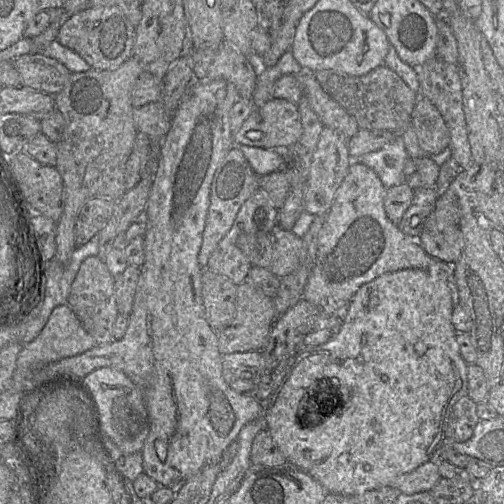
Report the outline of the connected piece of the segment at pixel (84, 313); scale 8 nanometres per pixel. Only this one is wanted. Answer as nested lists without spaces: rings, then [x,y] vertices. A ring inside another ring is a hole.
[[[91,256],[82,262],[68,295],[68,306],[78,316],[97,344],[107,344],[116,340],[113,337],[113,326],[119,313],[114,282],[115,278],[109,272],[106,263],[98,256]]]

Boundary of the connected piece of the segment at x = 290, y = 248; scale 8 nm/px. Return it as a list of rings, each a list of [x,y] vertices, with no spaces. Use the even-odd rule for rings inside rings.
[[[278,224],[268,233],[240,234],[237,245],[252,266],[266,268],[282,278],[298,268],[304,244],[302,238]]]

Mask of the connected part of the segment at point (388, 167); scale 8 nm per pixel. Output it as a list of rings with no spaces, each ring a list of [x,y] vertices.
[[[398,133],[390,143],[384,145],[382,148],[368,152],[362,155],[359,159],[353,161],[359,161],[372,168],[379,176],[384,187],[388,189],[392,186],[400,185],[403,182],[406,182],[404,167],[408,158],[409,155],[404,146],[402,134]]]

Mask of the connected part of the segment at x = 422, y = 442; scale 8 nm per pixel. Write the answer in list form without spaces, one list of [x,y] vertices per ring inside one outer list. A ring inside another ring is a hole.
[[[409,268],[409,269],[403,269],[403,270],[398,270],[398,271],[393,271],[393,272],[387,272],[387,273],[384,273],[384,274],[382,274],[382,275],[380,275],[380,276],[378,276],[378,277],[377,277],[377,278],[375,278],[375,279],[374,279],[374,280],[372,280],[372,281],[370,281],[370,282],[367,282],[367,283],[365,283],[365,284],[363,284],[363,285],[362,285],[362,286],[361,286],[361,287],[360,287],[360,288],[359,288],[359,289],[358,289],[358,290],[357,290],[357,292],[356,292],[356,293],[355,293],[355,295],[354,295],[354,296],[353,296],[353,297],[352,297],[352,299],[351,299],[351,300],[350,300],[350,302],[349,302],[349,303],[348,303],[348,305],[347,305],[347,307],[346,307],[346,309],[345,309],[345,310],[344,310],[344,312],[343,312],[343,322],[342,322],[342,325],[341,325],[341,328],[340,328],[340,330],[339,330],[339,331],[338,331],[338,333],[337,333],[337,334],[336,334],[336,335],[334,335],[334,336],[333,336],[333,337],[331,337],[331,338],[330,338],[330,339],[329,339],[329,340],[328,340],[328,341],[327,341],[327,342],[326,342],[326,343],[324,343],[324,344],[321,344],[321,345],[317,345],[317,346],[305,346],[305,345],[303,345],[303,342],[302,342],[302,344],[301,344],[301,346],[300,346],[300,348],[299,348],[299,349],[298,349],[298,351],[297,351],[297,353],[296,353],[296,354],[295,354],[295,356],[294,356],[294,357],[293,357],[293,358],[292,358],[292,359],[291,359],[291,362],[290,362],[290,365],[289,365],[289,367],[288,367],[288,370],[287,370],[287,372],[286,372],[286,374],[285,374],[285,376],[284,376],[284,378],[283,378],[283,379],[282,379],[282,381],[281,381],[281,382],[280,382],[280,384],[279,384],[279,385],[278,385],[278,387],[277,387],[277,388],[276,388],[276,390],[275,390],[275,392],[274,392],[274,393],[273,393],[273,394],[272,394],[272,395],[271,395],[271,397],[270,397],[270,398],[269,398],[269,399],[268,399],[268,401],[266,401],[266,402],[265,402],[265,410],[264,410],[264,427],[265,427],[265,428],[266,428],[266,429],[267,429],[267,430],[268,430],[268,431],[269,431],[269,433],[270,433],[270,435],[271,435],[271,437],[272,437],[272,438],[273,438],[273,440],[274,440],[274,442],[275,442],[275,443],[276,443],[276,445],[277,445],[277,446],[278,446],[278,448],[279,448],[279,450],[280,450],[280,452],[281,452],[281,453],[282,453],[282,455],[283,455],[283,456],[284,456],[284,457],[285,457],[285,460],[286,460],[286,463],[287,463],[287,464],[291,464],[291,465],[293,465],[293,466],[295,466],[295,467],[297,467],[297,468],[298,468],[298,469],[300,469],[300,470],[302,470],[302,471],[304,471],[304,472],[306,472],[306,473],[307,473],[307,474],[309,474],[309,475],[310,475],[310,476],[311,476],[311,477],[312,477],[312,478],[314,478],[314,479],[315,479],[315,480],[316,480],[316,481],[317,481],[317,482],[319,482],[319,483],[320,483],[320,484],[321,484],[321,485],[322,485],[322,487],[323,487],[323,488],[324,488],[324,489],[325,489],[325,490],[326,490],[326,492],[327,492],[327,493],[332,493],[332,494],[336,494],[336,495],[338,495],[338,496],[343,496],[343,495],[358,495],[358,494],[362,494],[362,493],[364,493],[364,492],[366,492],[366,491],[369,491],[369,490],[373,490],[373,489],[377,489],[377,488],[380,488],[380,487],[384,487],[384,486],[393,486],[393,487],[394,487],[394,483],[395,483],[395,482],[396,482],[396,479],[397,479],[397,478],[398,478],[398,477],[400,477],[400,476],[401,476],[401,475],[404,475],[404,474],[406,474],[406,473],[409,473],[409,472],[411,472],[411,471],[413,471],[413,470],[415,470],[415,469],[416,469],[416,468],[418,468],[418,467],[419,467],[419,466],[420,466],[420,465],[422,465],[422,464],[424,464],[424,463],[425,463],[425,462],[427,462],[427,461],[430,461],[430,460],[431,460],[431,459],[432,459],[432,458],[435,458],[435,456],[436,456],[436,451],[437,451],[437,449],[438,449],[438,448],[439,448],[439,447],[440,447],[440,446],[441,446],[441,444],[442,444],[442,443],[444,443],[444,442],[446,442],[446,440],[445,440],[445,424],[446,424],[446,420],[447,420],[447,417],[448,417],[448,415],[449,415],[449,412],[450,412],[450,410],[451,410],[451,408],[452,408],[452,406],[453,406],[453,405],[454,405],[454,404],[455,404],[455,403],[456,403],[456,402],[457,402],[457,401],[458,401],[458,400],[459,400],[459,399],[460,399],[460,398],[461,398],[461,397],[463,397],[463,396],[465,396],[465,395],[467,395],[467,367],[468,367],[468,364],[467,364],[467,363],[466,363],[466,362],[465,362],[465,360],[464,360],[464,359],[463,359],[463,358],[462,358],[462,356],[461,356],[461,354],[460,354],[460,351],[459,351],[459,346],[458,346],[458,344],[457,344],[457,341],[456,341],[456,330],[455,330],[455,329],[454,329],[454,327],[453,327],[453,325],[452,325],[452,322],[451,322],[451,317],[452,317],[452,310],[453,310],[453,307],[454,307],[454,305],[455,305],[455,304],[456,304],[456,303],[457,303],[457,302],[456,302],[456,298],[455,298],[455,293],[454,293],[454,288],[453,288],[453,281],[451,281],[451,280],[449,280],[449,279],[447,279],[447,278],[438,278],[438,277],[437,277],[437,275],[431,275],[431,274],[430,274],[430,273],[429,273],[429,272],[428,272],[428,271],[426,271],[426,270],[423,270],[423,269],[417,269],[417,268]],[[322,381],[327,381],[327,382],[328,382],[328,383],[329,383],[329,386],[330,386],[330,385],[332,385],[332,387],[333,387],[333,388],[334,388],[334,395],[333,395],[333,399],[329,399],[329,398],[327,398],[327,397],[325,397],[325,401],[324,401],[324,399],[323,399],[323,382],[322,382]]]

